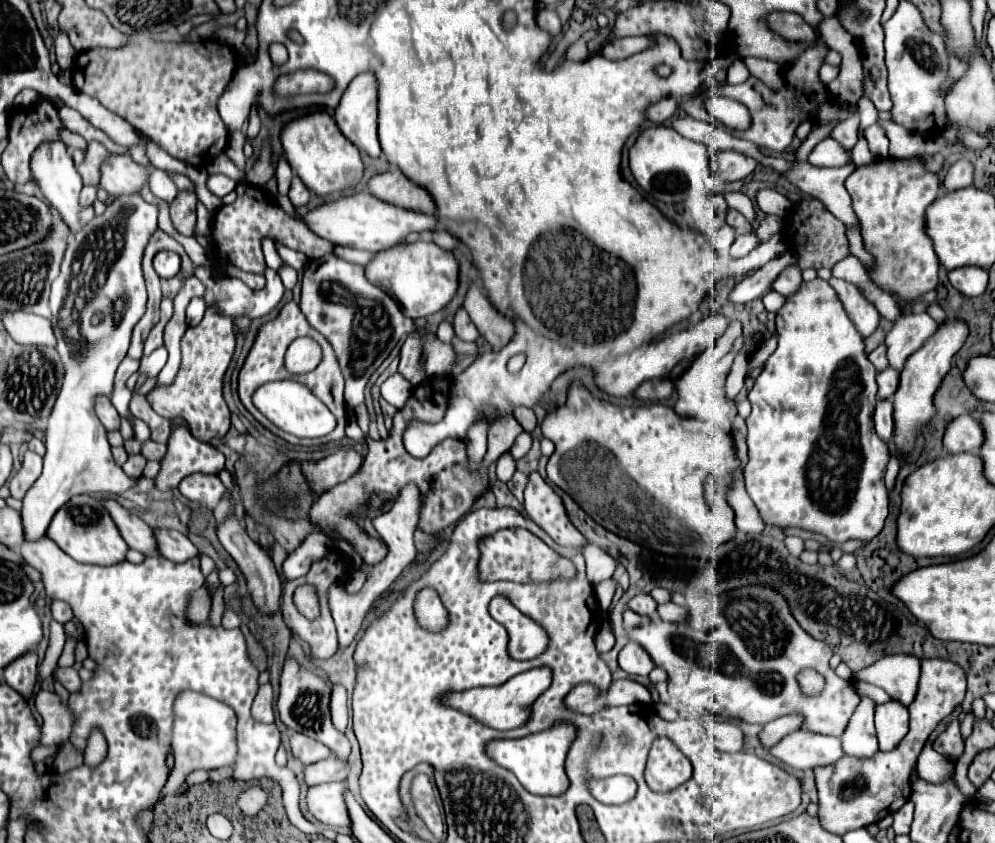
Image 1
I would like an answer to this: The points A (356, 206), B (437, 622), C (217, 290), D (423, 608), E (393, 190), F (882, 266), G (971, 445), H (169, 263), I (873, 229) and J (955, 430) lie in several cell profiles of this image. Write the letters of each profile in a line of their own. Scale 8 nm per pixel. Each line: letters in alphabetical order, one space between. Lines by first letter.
A
B D
C
E
F I
G J
H

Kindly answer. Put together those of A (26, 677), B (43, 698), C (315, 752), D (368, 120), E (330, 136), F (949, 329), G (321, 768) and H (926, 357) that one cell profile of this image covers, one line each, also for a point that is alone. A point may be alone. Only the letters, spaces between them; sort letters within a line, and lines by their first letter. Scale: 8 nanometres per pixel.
A
B
C
D
E
F H
G

